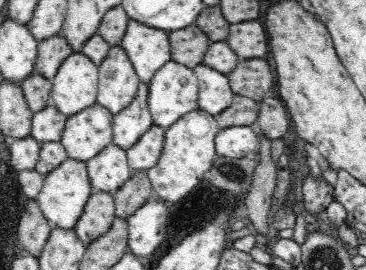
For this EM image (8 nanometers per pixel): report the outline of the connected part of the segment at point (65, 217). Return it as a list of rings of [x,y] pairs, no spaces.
[[[66,158],[62,164],[58,165],[58,168],[54,168],[52,172],[48,172],[42,190],[38,194],[37,204],[44,218],[53,229],[73,230],[76,224],[78,224],[79,218],[84,213],[92,192],[86,165],[75,162],[71,158]]]

